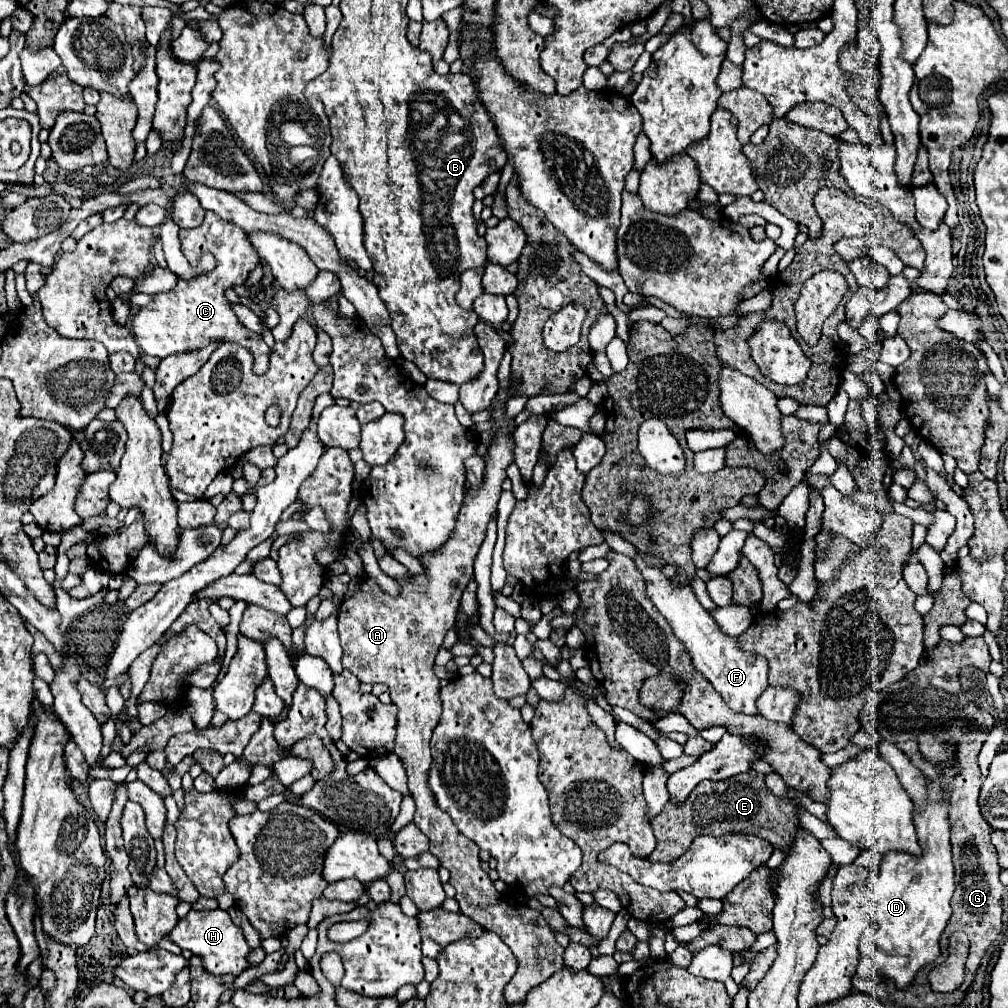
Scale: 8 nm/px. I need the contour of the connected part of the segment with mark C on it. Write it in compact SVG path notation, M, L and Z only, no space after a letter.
M210 271L210 275L200 273L194 281L178 281L178 287L170 293L158 293L154 301L138 309L138 313L132 319L132 331L138 347L146 355L164 359L172 353L206 347L210 341L232 341L250 349L250 353L254 355L254 371L266 371L270 347L262 341L258 333L252 333L250 329L238 323L236 315L230 309L230 301L226 301L224 297L226 287L230 285L218 281L214 271Z

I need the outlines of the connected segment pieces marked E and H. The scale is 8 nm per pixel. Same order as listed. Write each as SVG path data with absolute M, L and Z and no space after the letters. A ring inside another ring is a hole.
M748 771L724 781L702 781L686 797L684 803L668 801L664 809L654 817L652 829L658 839L658 845L648 859L672 863L690 847L696 835L704 835L704 833L716 837L734 831L752 833L770 841L774 847L782 847L784 851L788 851L796 831L800 829L800 821L796 817L796 807L792 801L776 799L768 791L764 775L756 771Z
M214 909L214 911L190 911L186 917L178 921L178 927L170 931L168 935L180 949L188 949L196 955L202 957L204 969L212 975L224 975L230 973L238 977L242 971L250 967L248 953L252 951L246 943L246 937L242 929L230 919L230 915L224 909Z

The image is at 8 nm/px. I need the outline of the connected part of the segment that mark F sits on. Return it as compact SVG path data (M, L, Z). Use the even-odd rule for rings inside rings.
M642 555L644 559L636 559L636 567L640 569L642 577L646 579L646 591L648 597L654 599L658 611L666 617L670 627L674 629L674 635L684 643L686 651L692 657L694 667L712 683L712 687L722 695L726 705L736 713L756 715L756 699L762 695L762 691L768 687L768 663L762 657L744 653L738 649L736 639L724 635L720 627L714 623L710 613L698 603L694 591L690 587L678 587L670 583L670 577L662 575L658 571L664 561L660 557Z

